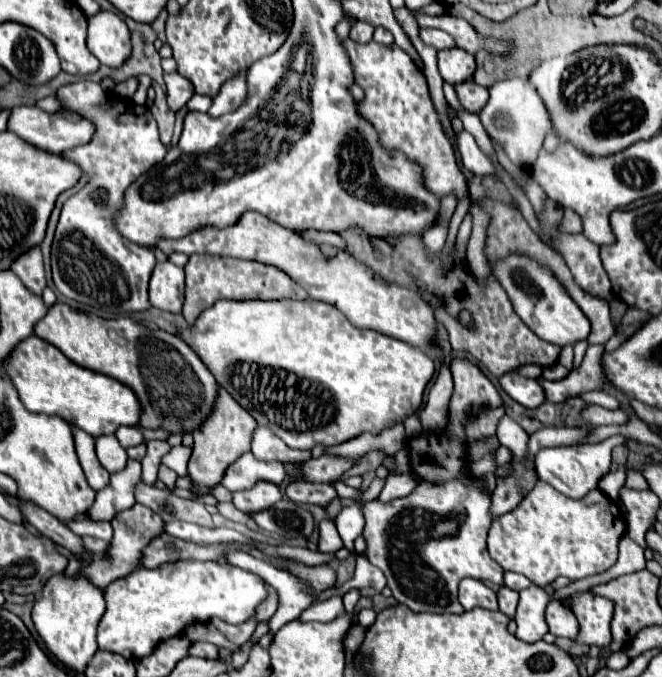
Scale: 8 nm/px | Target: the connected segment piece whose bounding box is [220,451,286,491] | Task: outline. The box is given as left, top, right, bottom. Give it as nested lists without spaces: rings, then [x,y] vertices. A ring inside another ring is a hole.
[[[250,451],[242,453],[224,473],[220,485],[224,485],[230,491],[242,491],[250,489],[256,481],[270,481],[280,485],[284,481],[284,465],[278,461],[260,461]]]

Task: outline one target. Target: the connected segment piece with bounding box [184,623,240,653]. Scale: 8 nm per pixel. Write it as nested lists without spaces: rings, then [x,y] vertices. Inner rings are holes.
[[[198,623],[198,625],[188,625],[184,629],[184,635],[190,637],[190,641],[208,641],[220,649],[228,649],[232,653],[238,653],[240,647],[232,645],[212,623]]]

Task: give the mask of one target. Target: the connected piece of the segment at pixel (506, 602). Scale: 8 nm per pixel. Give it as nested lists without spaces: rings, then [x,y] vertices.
[[[500,587],[498,603],[500,603],[502,613],[506,613],[508,617],[514,617],[514,611],[516,611],[516,605],[518,605],[518,593],[508,589],[508,587]]]

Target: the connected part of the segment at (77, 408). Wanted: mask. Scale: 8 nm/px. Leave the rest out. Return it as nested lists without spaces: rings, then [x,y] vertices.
[[[36,335],[18,343],[18,349],[14,349],[14,355],[10,355],[10,361],[6,363],[6,371],[28,411],[58,415],[92,437],[110,435],[122,425],[138,427],[140,423],[142,405],[128,385],[72,363],[60,349]]]

